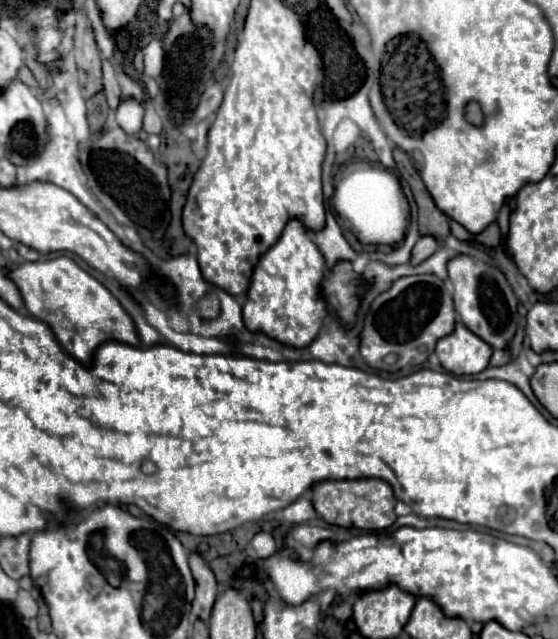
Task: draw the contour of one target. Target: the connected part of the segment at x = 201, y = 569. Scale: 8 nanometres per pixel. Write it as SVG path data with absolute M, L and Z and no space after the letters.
M196 552L190 554L190 568L196 580L196 598L192 602L192 614L202 622L208 622L212 606L216 602L216 580L212 570L204 564L204 560Z

